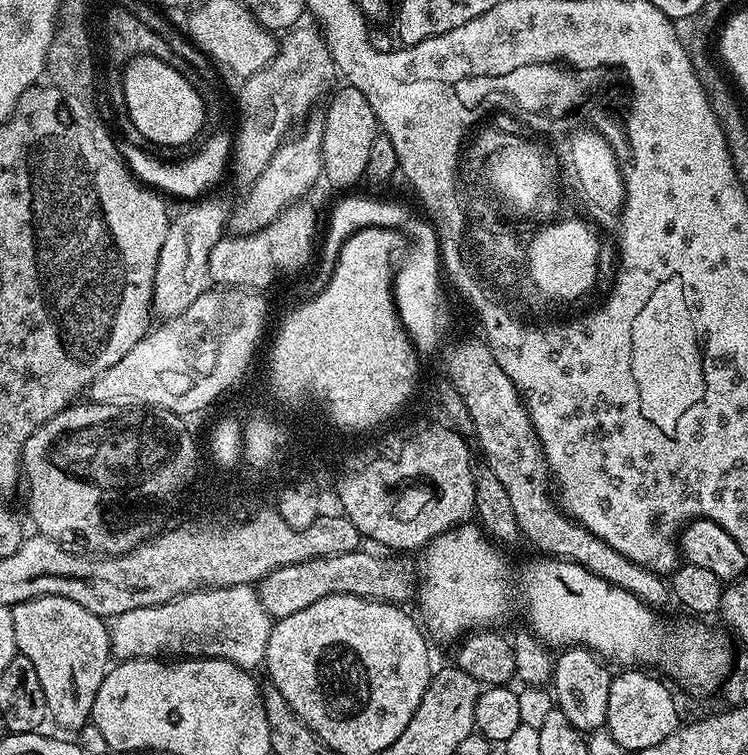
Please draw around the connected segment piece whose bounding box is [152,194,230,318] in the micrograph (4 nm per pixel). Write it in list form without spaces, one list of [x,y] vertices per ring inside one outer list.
[[[215,194],[189,203],[185,212],[171,217],[166,230],[166,242],[162,242],[162,254],[158,254],[158,266],[154,274],[152,310],[160,318],[177,316],[206,291],[208,259],[216,243],[225,235],[230,213]]]

